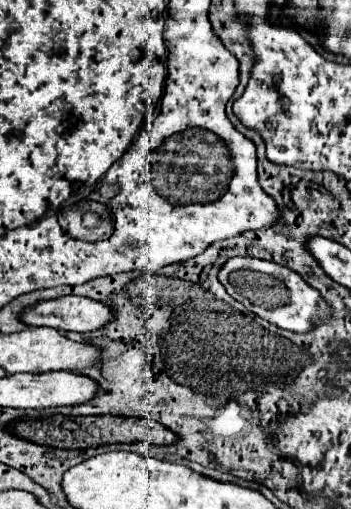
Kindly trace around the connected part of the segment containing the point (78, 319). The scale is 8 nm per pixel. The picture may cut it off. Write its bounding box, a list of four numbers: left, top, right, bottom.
[19,297,113,331]

